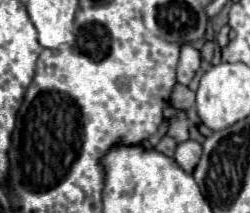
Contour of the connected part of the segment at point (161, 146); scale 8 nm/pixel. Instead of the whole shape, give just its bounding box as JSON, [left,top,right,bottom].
[155,136,177,158]

